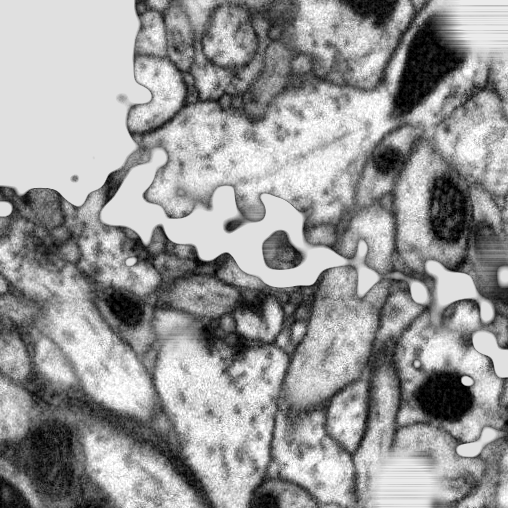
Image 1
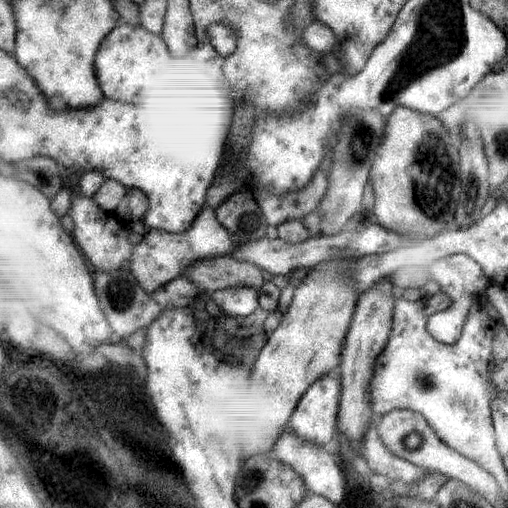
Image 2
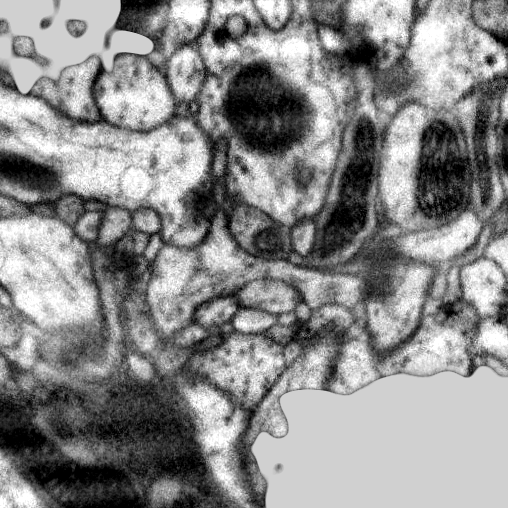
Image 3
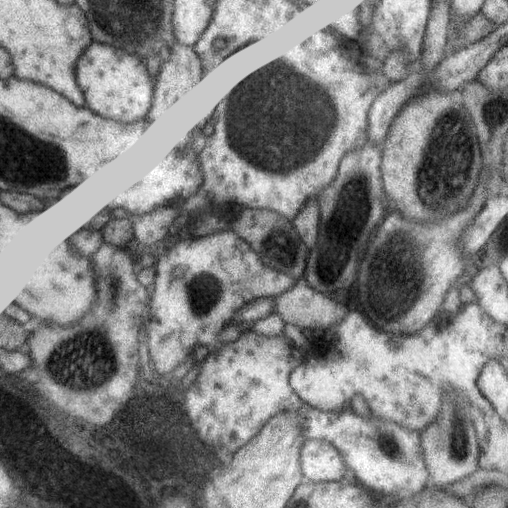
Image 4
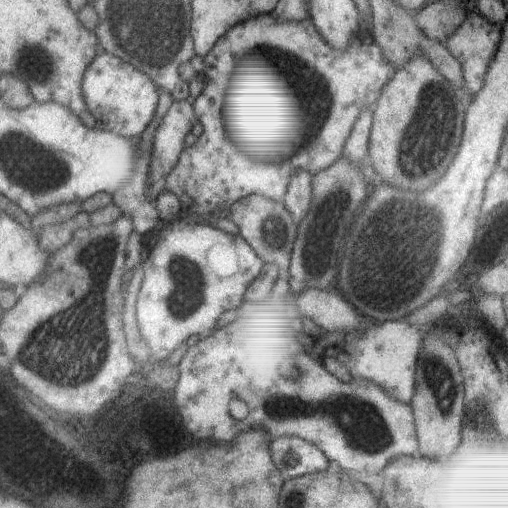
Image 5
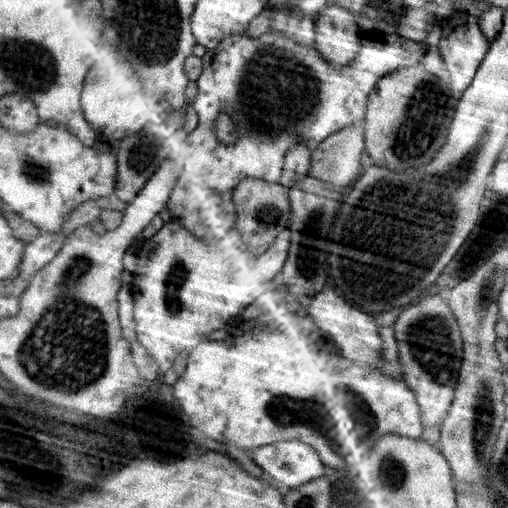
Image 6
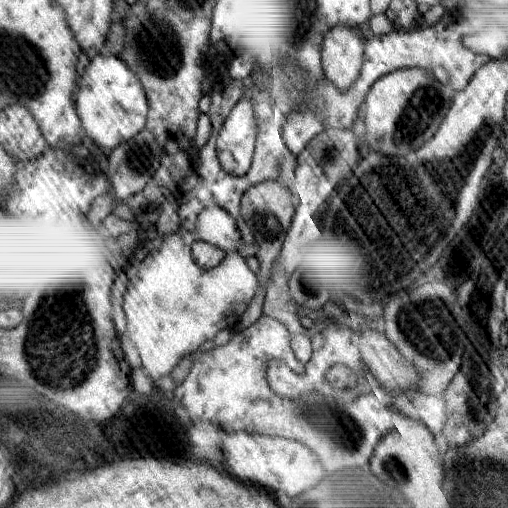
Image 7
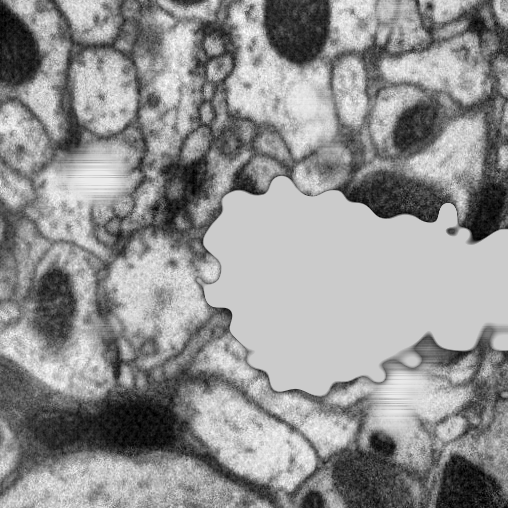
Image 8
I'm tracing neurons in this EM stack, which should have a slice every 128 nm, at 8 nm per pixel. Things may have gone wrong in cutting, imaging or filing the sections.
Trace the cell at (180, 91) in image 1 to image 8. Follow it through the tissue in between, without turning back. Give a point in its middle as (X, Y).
(105, 88)

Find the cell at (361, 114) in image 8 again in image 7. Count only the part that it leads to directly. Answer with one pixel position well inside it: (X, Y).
(343, 50)

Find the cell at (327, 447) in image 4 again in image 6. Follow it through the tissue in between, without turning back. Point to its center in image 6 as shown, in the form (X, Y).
(293, 463)

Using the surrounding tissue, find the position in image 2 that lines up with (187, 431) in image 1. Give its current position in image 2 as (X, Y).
(164, 406)

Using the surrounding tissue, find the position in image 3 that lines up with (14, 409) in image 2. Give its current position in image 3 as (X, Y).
(37, 441)

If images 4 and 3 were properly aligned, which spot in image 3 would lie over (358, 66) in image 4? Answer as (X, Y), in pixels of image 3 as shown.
(349, 56)

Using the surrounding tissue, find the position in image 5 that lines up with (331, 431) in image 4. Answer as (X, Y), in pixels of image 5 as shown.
(322, 421)

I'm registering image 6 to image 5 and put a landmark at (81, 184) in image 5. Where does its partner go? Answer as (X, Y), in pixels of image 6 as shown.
(85, 190)

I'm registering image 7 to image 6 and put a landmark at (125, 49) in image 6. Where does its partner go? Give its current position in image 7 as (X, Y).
(134, 65)

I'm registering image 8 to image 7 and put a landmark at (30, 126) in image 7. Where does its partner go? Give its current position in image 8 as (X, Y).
(26, 115)

